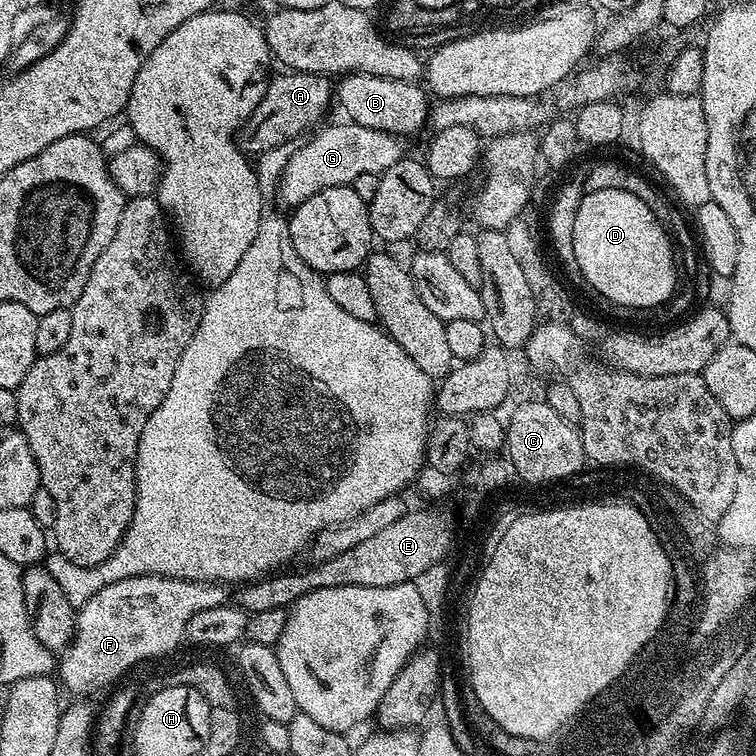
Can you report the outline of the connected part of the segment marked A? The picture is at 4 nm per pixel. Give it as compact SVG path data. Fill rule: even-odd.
M291 70L281 73L281 76L273 75L269 79L266 94L262 94L262 102L258 102L250 118L239 130L238 143L246 154L259 154L299 141L305 133L317 127L316 122L323 118L324 111L334 104L334 84L329 77Z

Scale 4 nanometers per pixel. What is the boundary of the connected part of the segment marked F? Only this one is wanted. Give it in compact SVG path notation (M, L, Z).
M135 576L114 582L78 609L72 644L58 660L59 683L72 692L100 688L139 660L164 656L183 645L186 626L198 610L210 610L210 606L222 606L229 600L229 589L219 582L203 584L169 576Z

